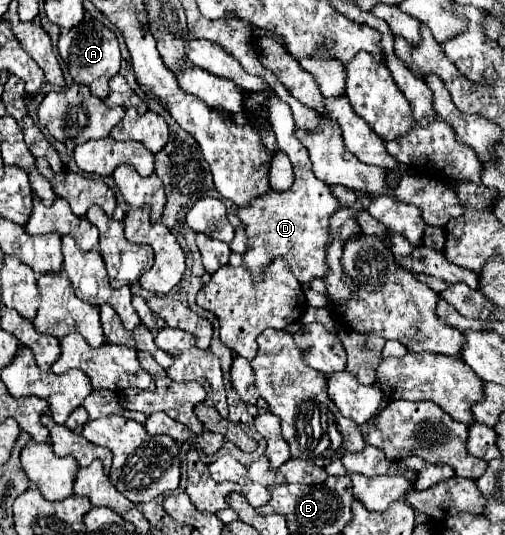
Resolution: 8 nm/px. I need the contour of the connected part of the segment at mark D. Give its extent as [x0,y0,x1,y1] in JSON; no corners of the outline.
[236,97,338,289]

